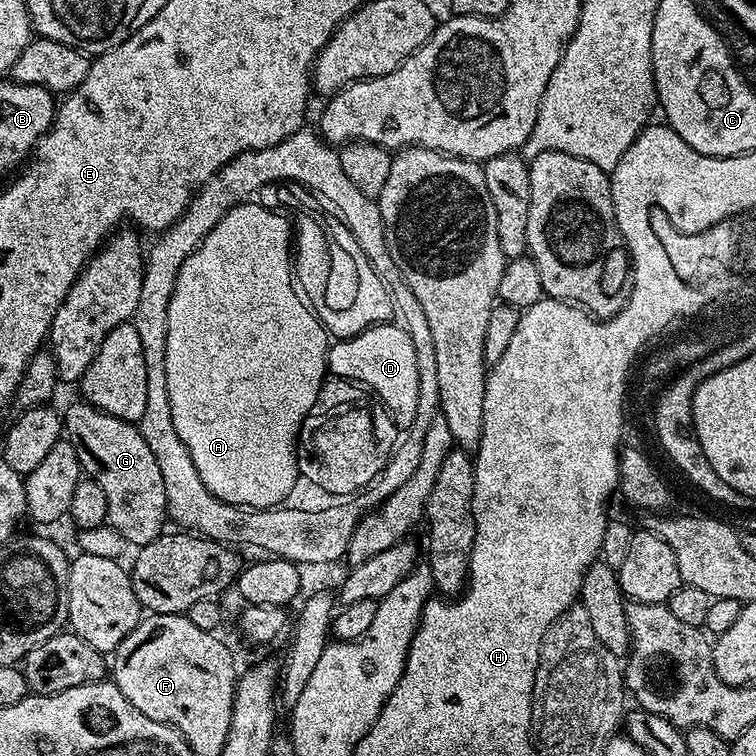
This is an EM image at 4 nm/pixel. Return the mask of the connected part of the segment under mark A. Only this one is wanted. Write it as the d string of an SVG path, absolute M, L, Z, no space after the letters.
M254 202L239 204L237 208L232 208L224 215L222 222L218 222L218 226L214 226L214 230L210 230L204 241L188 255L186 262L182 262L182 269L175 279L170 306L166 310L166 386L169 391L174 430L186 445L186 450L190 451L190 458L198 470L199 480L206 486L206 490L210 490L210 494L214 494L219 500L243 506L248 510L283 505L287 501L284 499L295 490L296 480L298 481L296 446L300 438L300 428L304 425L305 418L317 407L316 399L320 396L324 376L326 377L329 371L329 333L314 311L306 314L306 302L298 293L294 274L282 272L282 268L288 268L287 246L288 230L284 220L260 211Z

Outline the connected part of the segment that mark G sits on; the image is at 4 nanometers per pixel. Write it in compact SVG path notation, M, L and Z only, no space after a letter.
M79 403L63 409L62 428L67 439L78 442L83 455L92 459L89 464L87 461L86 468L92 471L89 472L91 479L102 486L102 494L106 494L106 523L118 530L129 545L153 542L165 531L164 520L166 524L169 519L166 485L162 482L162 470L158 470L154 450L146 446L146 438L142 438L136 424L114 418L93 404Z

